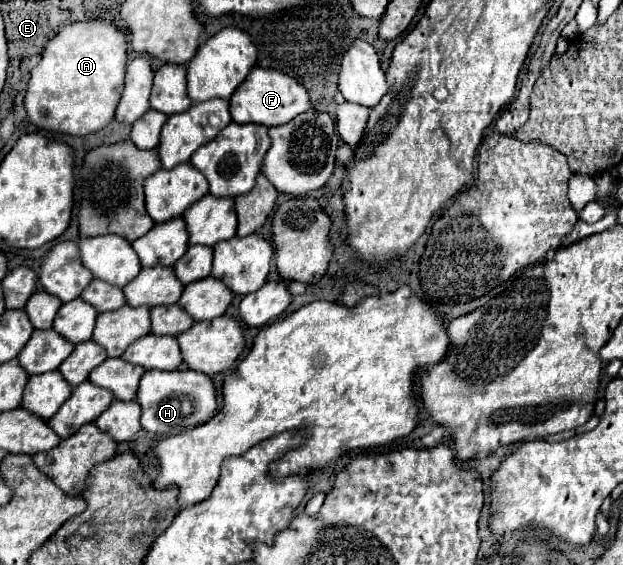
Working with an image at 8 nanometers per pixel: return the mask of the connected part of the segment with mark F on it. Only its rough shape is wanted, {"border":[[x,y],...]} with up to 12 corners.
{"border":[[253,68],[229,98],[237,124],[281,126],[311,108],[307,90]]}

